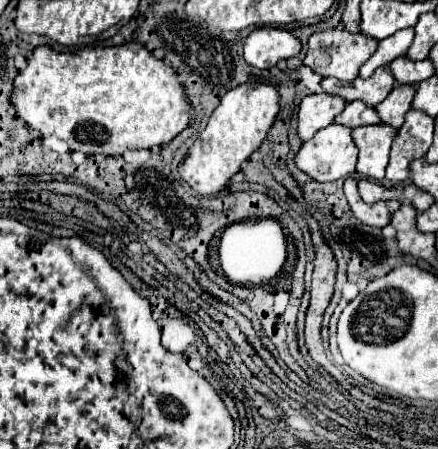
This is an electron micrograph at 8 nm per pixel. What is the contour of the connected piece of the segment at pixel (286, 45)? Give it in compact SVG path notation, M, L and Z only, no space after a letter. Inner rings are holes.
M256 28L244 42L244 60L254 68L270 68L278 60L298 56L300 48L300 40L284 28Z

